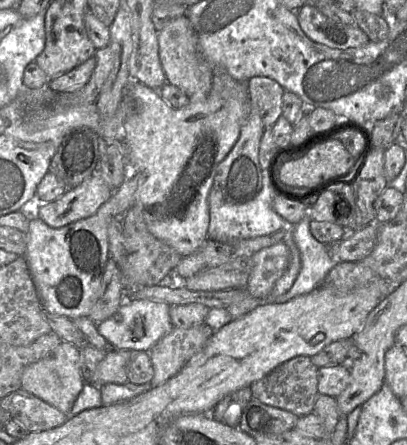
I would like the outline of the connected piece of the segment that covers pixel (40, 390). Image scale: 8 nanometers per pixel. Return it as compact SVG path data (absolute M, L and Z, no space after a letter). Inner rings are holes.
M61 342L52 353L25 367L21 378L22 389L67 415L84 384L80 371L80 349L67 342Z

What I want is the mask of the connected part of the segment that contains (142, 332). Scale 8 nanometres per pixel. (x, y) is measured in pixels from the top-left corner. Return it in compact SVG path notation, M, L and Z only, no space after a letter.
M126 299L112 317L97 324L97 331L117 350L149 351L173 328L170 305L142 299Z

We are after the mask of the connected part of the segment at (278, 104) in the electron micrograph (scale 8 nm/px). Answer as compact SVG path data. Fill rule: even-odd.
M256 76L246 81L251 110L261 118L265 128L272 128L282 115L285 89L275 80Z

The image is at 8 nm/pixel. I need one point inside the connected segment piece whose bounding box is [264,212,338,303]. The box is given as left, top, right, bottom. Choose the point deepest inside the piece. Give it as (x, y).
(316, 262)

